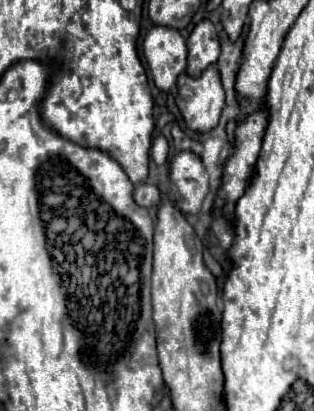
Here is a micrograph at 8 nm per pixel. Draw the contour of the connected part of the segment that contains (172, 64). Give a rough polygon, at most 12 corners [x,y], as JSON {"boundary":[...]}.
{"boundary":[[155,24],[143,54],[155,86],[171,90],[187,66],[179,30]]}

